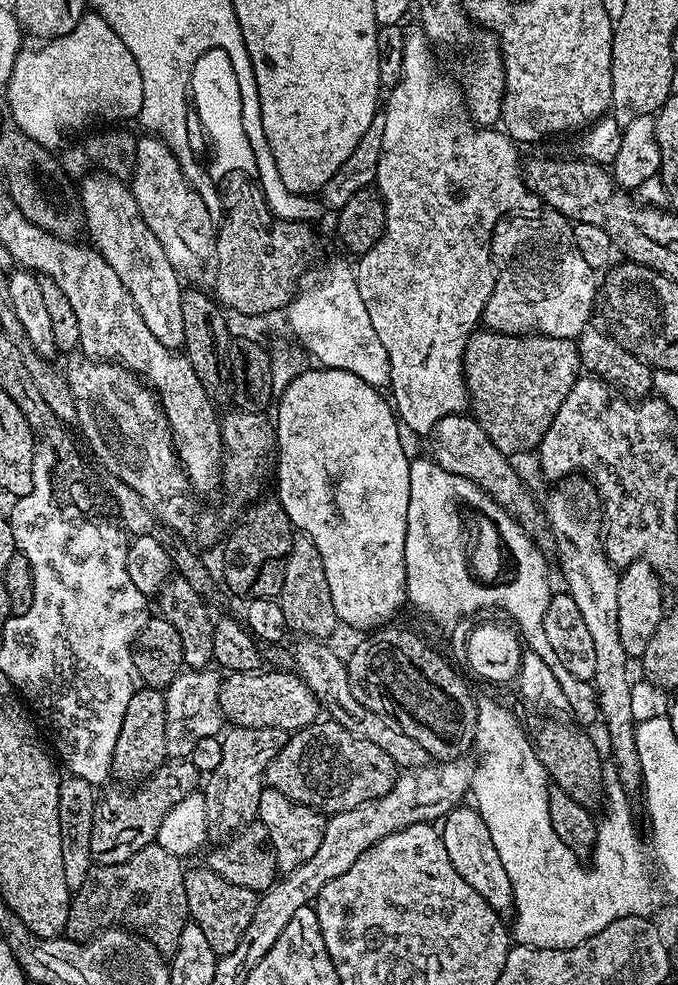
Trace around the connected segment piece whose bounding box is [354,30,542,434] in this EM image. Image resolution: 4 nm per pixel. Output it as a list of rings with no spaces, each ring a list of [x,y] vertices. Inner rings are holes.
[[[419,30],[405,31],[404,53],[400,59],[400,78],[391,85],[389,94],[382,104],[384,125],[382,126],[382,154],[378,158],[375,191],[379,192],[384,201],[386,220],[384,232],[380,241],[362,257],[355,261],[354,271],[358,294],[362,294],[362,303],[366,306],[366,314],[370,314],[370,322],[378,334],[382,347],[386,350],[386,358],[390,358],[390,400],[399,423],[412,432],[431,433],[442,418],[463,413],[469,407],[468,387],[464,381],[464,351],[466,342],[472,332],[477,331],[484,315],[484,307],[494,290],[496,272],[492,255],[492,234],[505,218],[513,214],[536,214],[541,211],[540,199],[534,195],[524,181],[522,159],[516,153],[517,145],[511,136],[492,126],[477,126],[472,123],[471,115],[464,103],[464,93],[460,91],[459,83],[448,76],[440,76],[440,68],[432,57],[433,45]]]

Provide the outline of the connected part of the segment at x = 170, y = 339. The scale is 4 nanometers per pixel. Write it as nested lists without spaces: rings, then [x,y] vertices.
[[[96,170],[85,175],[79,181],[78,195],[80,207],[84,209],[82,224],[83,227],[88,227],[88,232],[92,235],[91,243],[96,251],[102,254],[102,258],[106,258],[106,262],[110,262],[114,274],[118,274],[118,278],[122,278],[122,286],[126,286],[134,306],[138,306],[138,314],[142,314],[142,322],[146,322],[150,334],[154,334],[154,338],[158,338],[158,342],[162,342],[162,346],[173,350],[183,349],[181,277],[173,268],[170,258],[166,258],[166,250],[162,250],[162,242],[158,242],[158,238],[154,238],[150,226],[146,226],[131,187],[123,179]]]

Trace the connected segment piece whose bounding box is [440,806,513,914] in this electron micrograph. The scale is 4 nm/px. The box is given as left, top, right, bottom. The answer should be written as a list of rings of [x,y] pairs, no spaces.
[[[457,806],[443,817],[440,837],[446,846],[446,854],[450,854],[450,862],[454,862],[454,870],[462,874],[462,879],[469,886],[474,886],[482,898],[495,912],[511,913],[512,887],[506,869],[502,866],[502,858],[498,858],[498,850],[494,846],[494,838],[490,838],[490,829],[482,818],[482,814],[474,806]]]

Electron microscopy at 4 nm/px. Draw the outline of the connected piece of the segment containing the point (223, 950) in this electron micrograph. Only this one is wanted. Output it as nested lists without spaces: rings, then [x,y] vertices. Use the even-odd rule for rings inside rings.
[[[206,866],[185,871],[186,902],[191,923],[202,926],[202,934],[210,941],[210,950],[214,950],[217,958],[230,954],[238,942],[242,942],[242,934],[246,934],[246,926],[250,926],[250,918],[254,918],[254,910],[258,899],[257,893],[246,890],[246,886],[234,886],[226,882],[226,878],[218,878]]]

